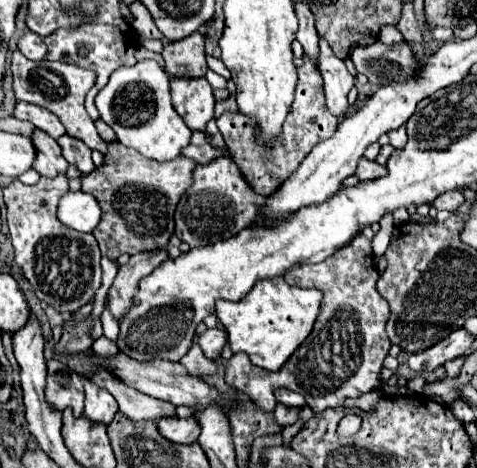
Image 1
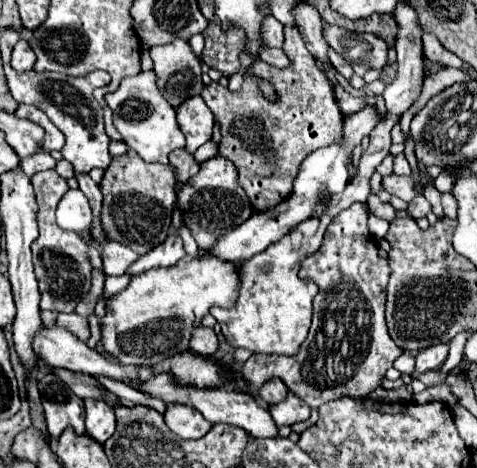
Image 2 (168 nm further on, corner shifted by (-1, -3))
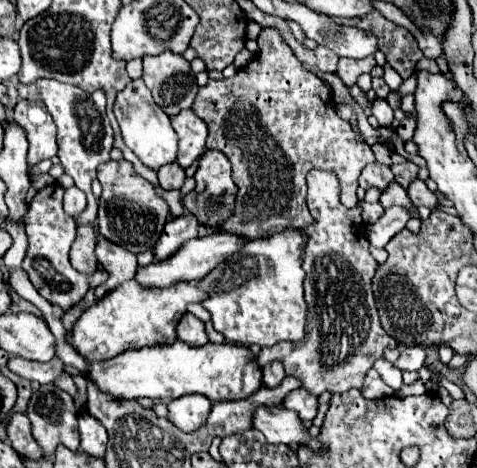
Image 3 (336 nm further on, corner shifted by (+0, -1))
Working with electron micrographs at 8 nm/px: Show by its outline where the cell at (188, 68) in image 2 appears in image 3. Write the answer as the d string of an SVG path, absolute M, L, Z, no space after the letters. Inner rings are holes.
M163 50L157 56L145 56L143 66L143 80L147 88L169 116L191 108L199 86L191 64L181 54Z

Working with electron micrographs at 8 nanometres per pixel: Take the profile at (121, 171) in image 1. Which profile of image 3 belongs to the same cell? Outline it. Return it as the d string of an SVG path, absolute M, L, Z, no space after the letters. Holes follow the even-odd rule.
M111 160L107 164L101 164L97 178L103 186L103 194L99 198L101 234L107 240L131 250L133 254L153 248L169 216L169 206L161 196L157 196L153 184L139 176L133 164L127 160Z

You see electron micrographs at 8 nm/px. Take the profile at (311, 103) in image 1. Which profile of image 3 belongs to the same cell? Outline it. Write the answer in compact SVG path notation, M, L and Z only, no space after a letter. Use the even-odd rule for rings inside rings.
M263 28L257 44L261 52L245 68L241 68L229 80L209 80L199 90L191 106L193 112L207 122L207 150L219 150L229 158L233 166L233 182L239 188L235 214L225 220L221 230L245 236L249 240L267 238L287 226L311 226L313 216L309 214L305 202L309 170L333 172L341 184L341 204L353 208L359 202L355 194L359 188L357 178L369 162L375 162L371 146L367 142L357 142L351 124L337 116L329 86L325 86L325 82L317 74L303 68L303 64L291 52L289 44L283 40L281 32L277 28Z

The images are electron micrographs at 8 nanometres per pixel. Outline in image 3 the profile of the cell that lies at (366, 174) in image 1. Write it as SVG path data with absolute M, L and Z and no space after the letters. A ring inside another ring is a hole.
M413 180L411 184L409 184L409 188L407 188L407 194L409 194L409 198L411 198L411 202L419 208L419 206L427 206L427 208L435 208L439 202L437 202L437 196L425 186L425 182L423 180Z

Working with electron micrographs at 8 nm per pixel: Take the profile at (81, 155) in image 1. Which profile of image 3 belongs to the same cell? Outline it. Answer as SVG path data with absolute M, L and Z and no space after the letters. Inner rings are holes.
M97 222L93 224L95 234L97 234L97 250L95 256L103 270L109 274L109 280L103 284L103 290L113 290L121 282L131 280L133 274L137 272L137 256L131 254L129 250L101 238L101 232L97 230Z

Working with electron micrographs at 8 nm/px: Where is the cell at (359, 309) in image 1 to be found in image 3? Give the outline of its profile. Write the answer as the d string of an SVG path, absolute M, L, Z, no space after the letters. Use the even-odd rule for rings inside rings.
M311 170L307 174L307 186L307 206L315 218L313 226L303 228L303 232L309 236L303 258L303 270L307 274L307 336L303 342L293 344L289 354L285 354L285 342L271 348L261 348L257 364L267 366L277 358L281 360L285 374L301 378L305 390L313 390L317 396L323 392L341 394L351 388L361 388L373 364L383 358L387 348L397 348L399 342L379 324L371 290L371 278L379 264L369 252L361 206L341 206L339 182L331 172Z

